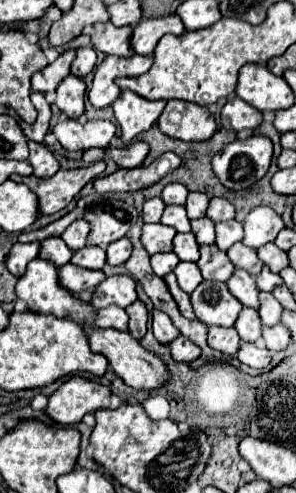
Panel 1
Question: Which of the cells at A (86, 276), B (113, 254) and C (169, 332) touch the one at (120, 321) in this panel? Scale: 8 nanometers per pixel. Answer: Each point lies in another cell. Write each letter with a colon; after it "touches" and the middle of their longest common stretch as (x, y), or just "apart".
A: apart
B: apart
C: apart

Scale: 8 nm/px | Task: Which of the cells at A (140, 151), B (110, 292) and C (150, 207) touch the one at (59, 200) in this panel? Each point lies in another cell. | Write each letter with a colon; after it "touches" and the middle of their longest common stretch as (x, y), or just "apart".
A: touches (96, 161)
B: apart
C: apart

